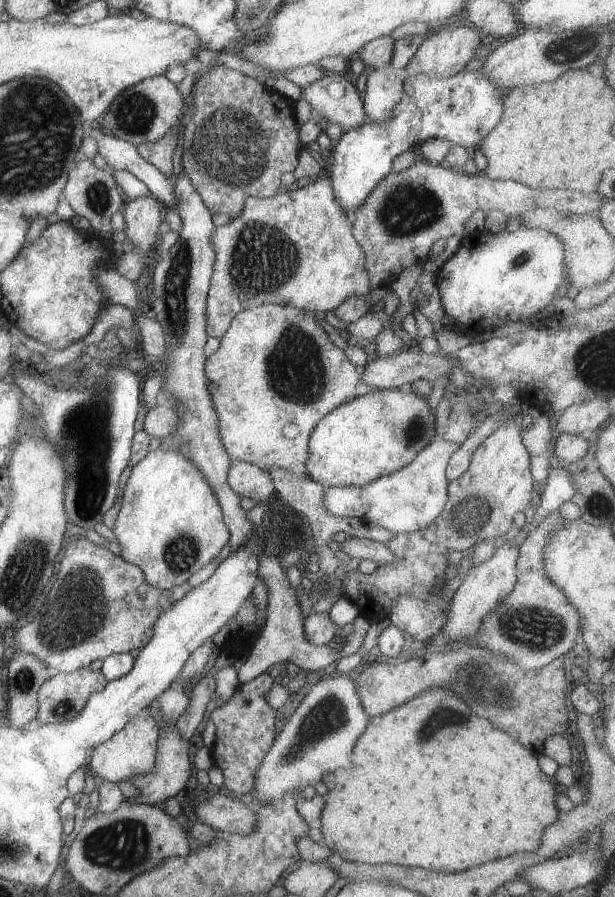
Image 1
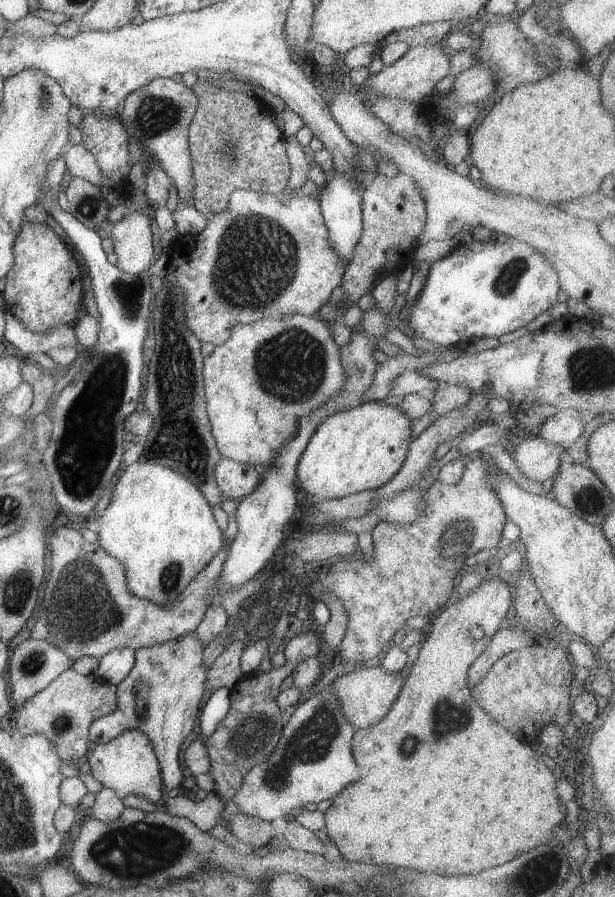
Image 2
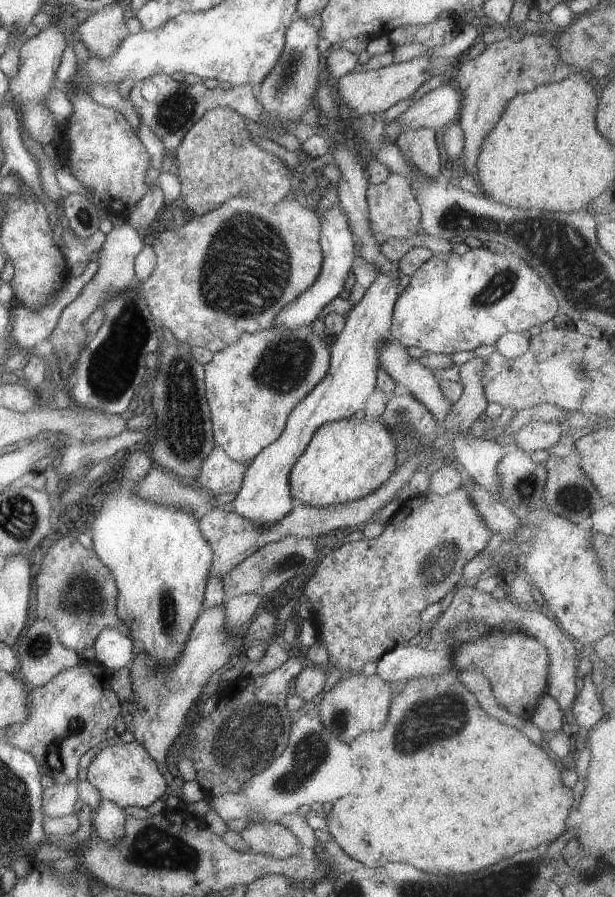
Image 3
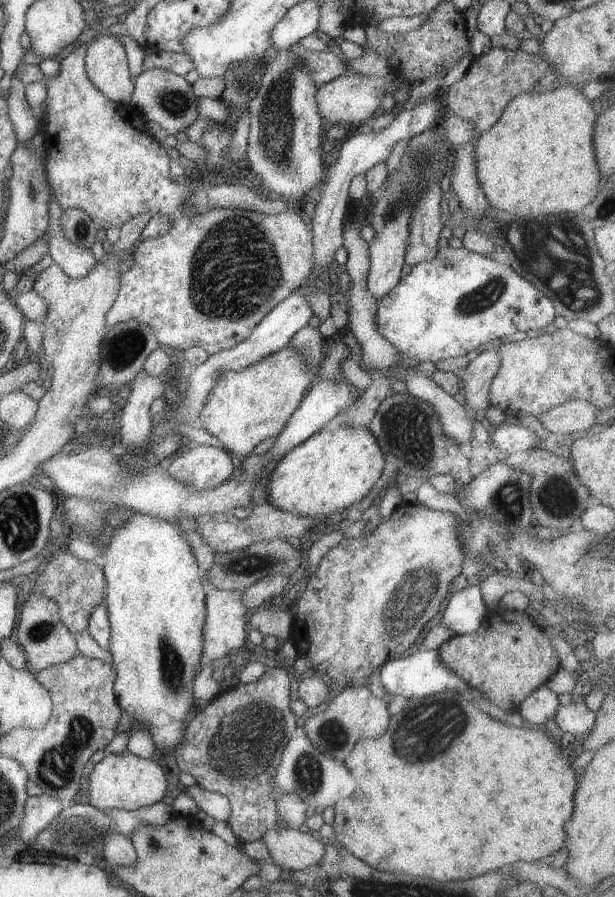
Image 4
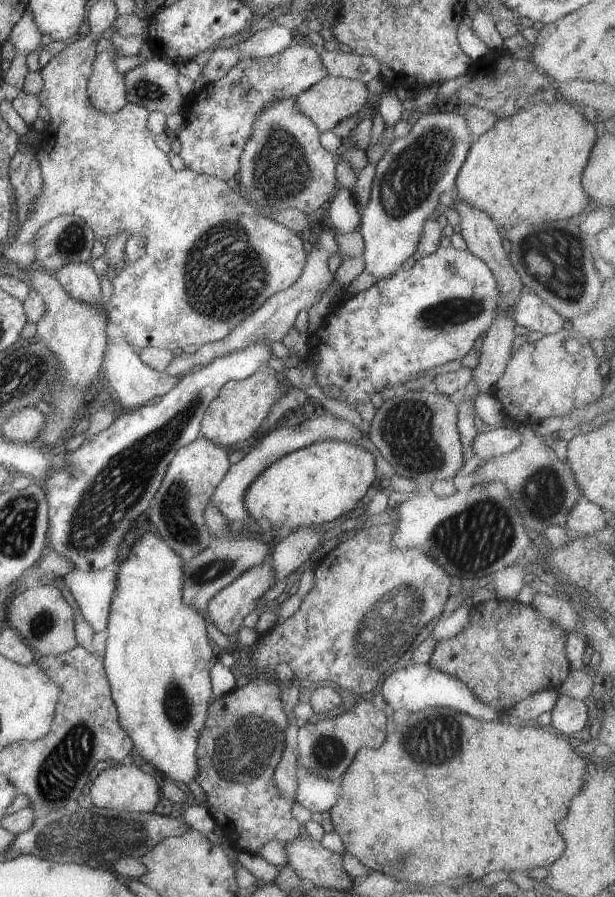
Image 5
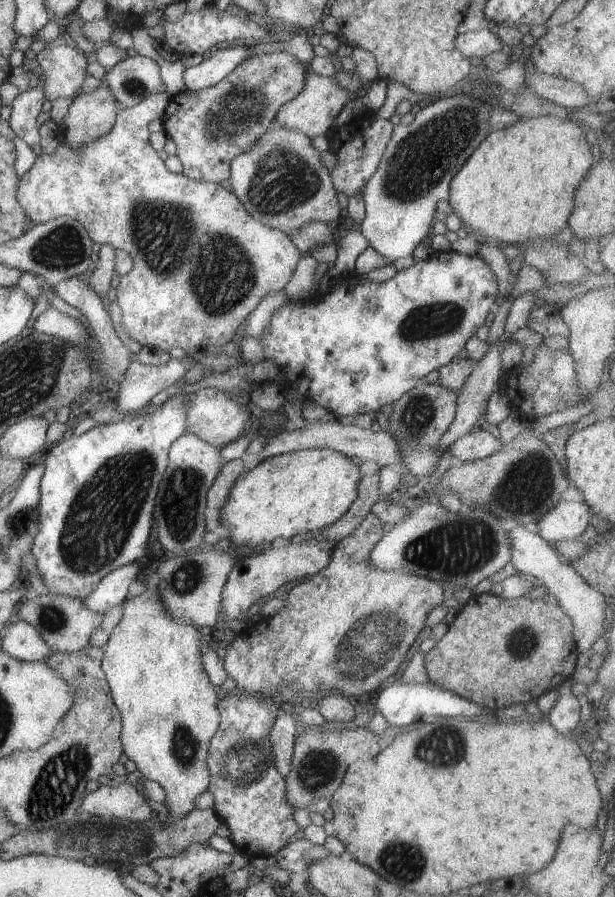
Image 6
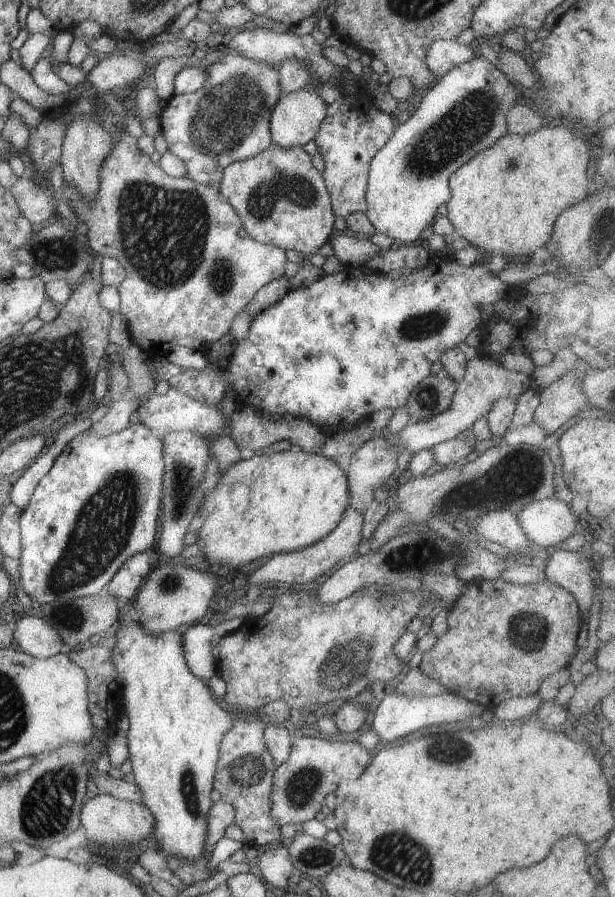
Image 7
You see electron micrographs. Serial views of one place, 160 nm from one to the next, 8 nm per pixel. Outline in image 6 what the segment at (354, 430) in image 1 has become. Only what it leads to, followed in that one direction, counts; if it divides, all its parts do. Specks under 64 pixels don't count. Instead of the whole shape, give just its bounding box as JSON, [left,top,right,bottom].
[220,449,359,548]

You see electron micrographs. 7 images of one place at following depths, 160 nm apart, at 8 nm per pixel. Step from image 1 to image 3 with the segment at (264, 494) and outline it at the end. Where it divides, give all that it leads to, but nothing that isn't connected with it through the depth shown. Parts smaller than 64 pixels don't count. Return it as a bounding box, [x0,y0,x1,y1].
[194,446,247,494]

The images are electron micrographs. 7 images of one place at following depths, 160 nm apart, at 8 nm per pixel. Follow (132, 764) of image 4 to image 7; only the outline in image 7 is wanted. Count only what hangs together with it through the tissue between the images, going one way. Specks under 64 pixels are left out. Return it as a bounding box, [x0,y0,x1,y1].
[80,793,154,845]

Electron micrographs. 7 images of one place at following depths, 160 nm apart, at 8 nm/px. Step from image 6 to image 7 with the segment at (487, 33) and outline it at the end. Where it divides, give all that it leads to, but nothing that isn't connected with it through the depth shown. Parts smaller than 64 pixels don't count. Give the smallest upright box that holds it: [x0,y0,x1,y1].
[424,39,478,78]

